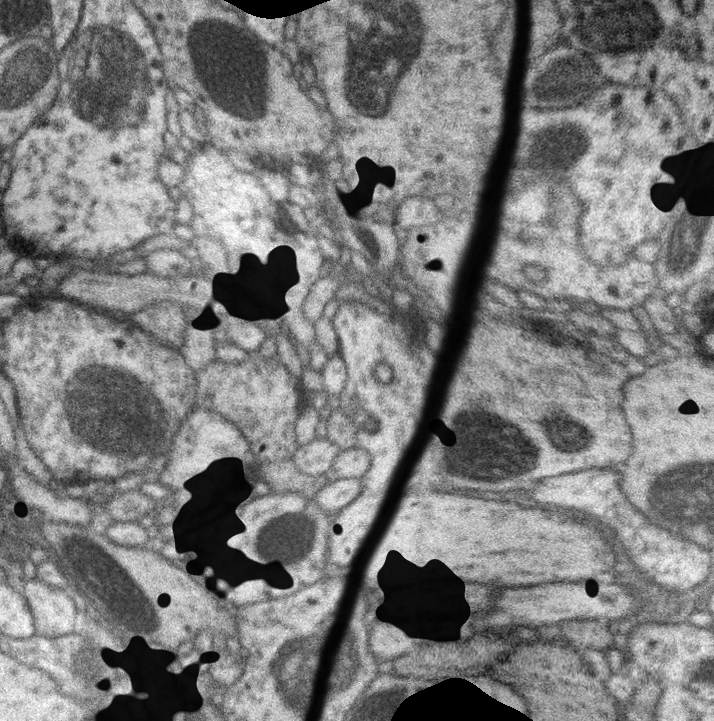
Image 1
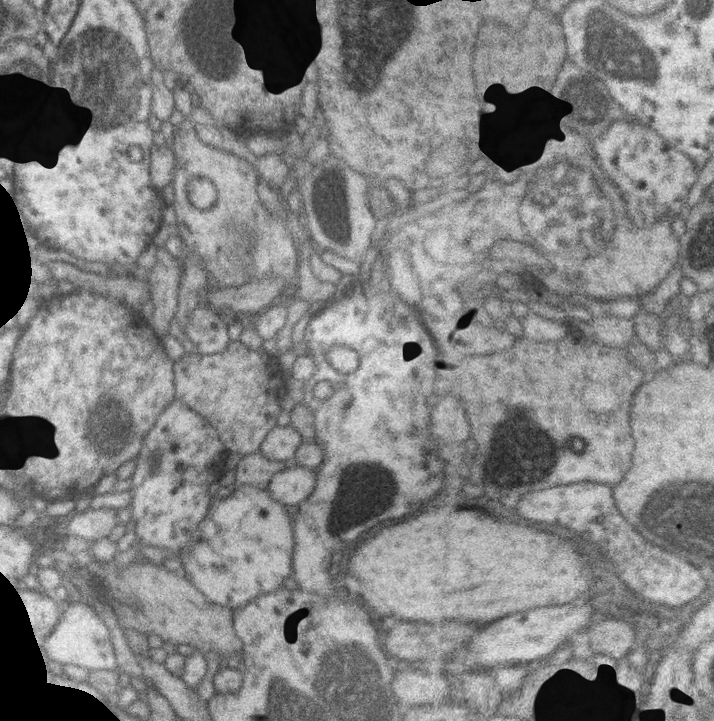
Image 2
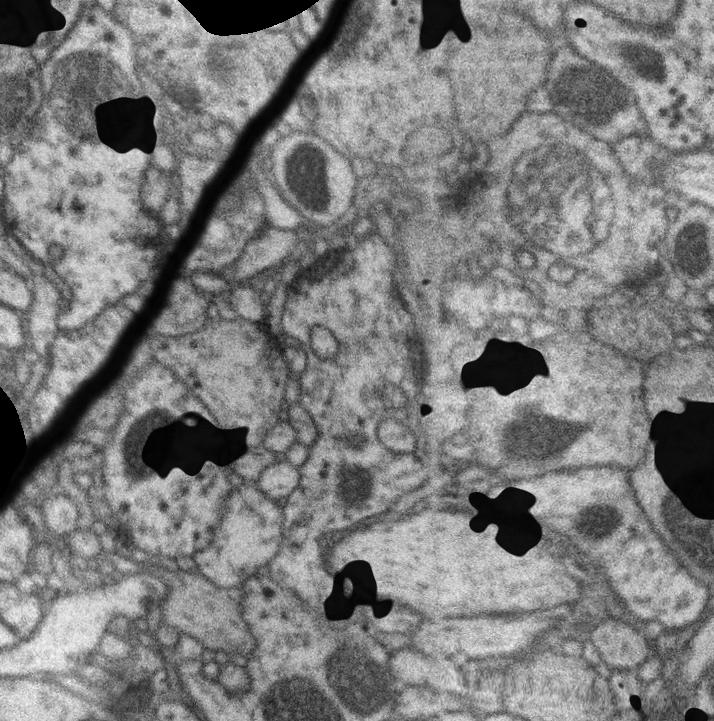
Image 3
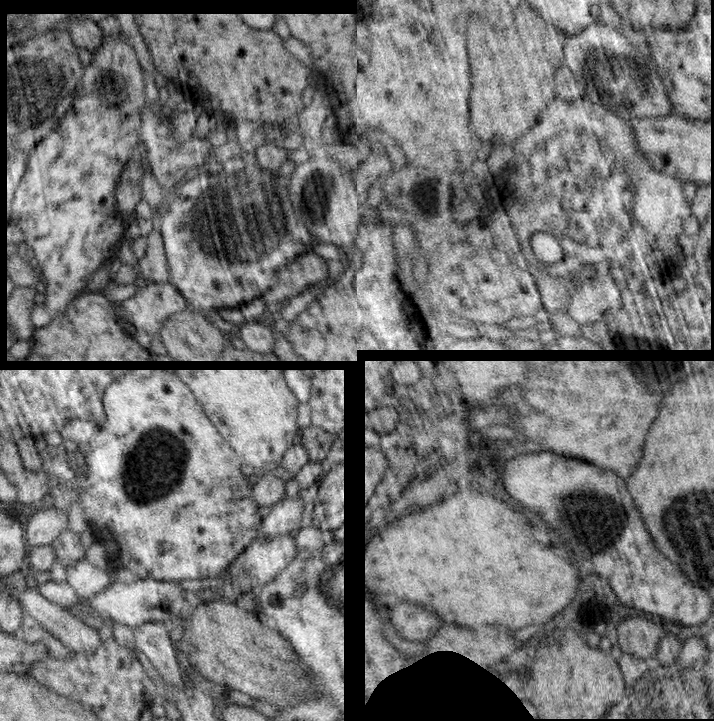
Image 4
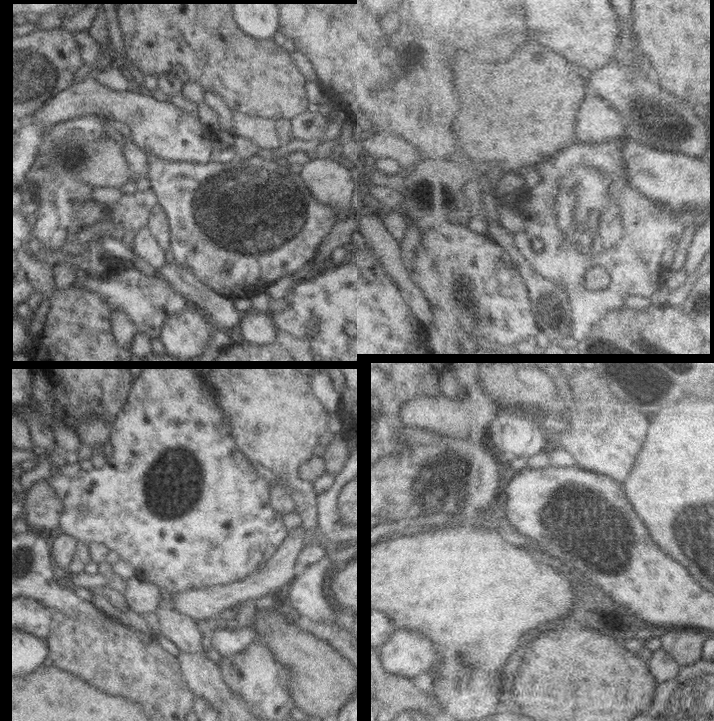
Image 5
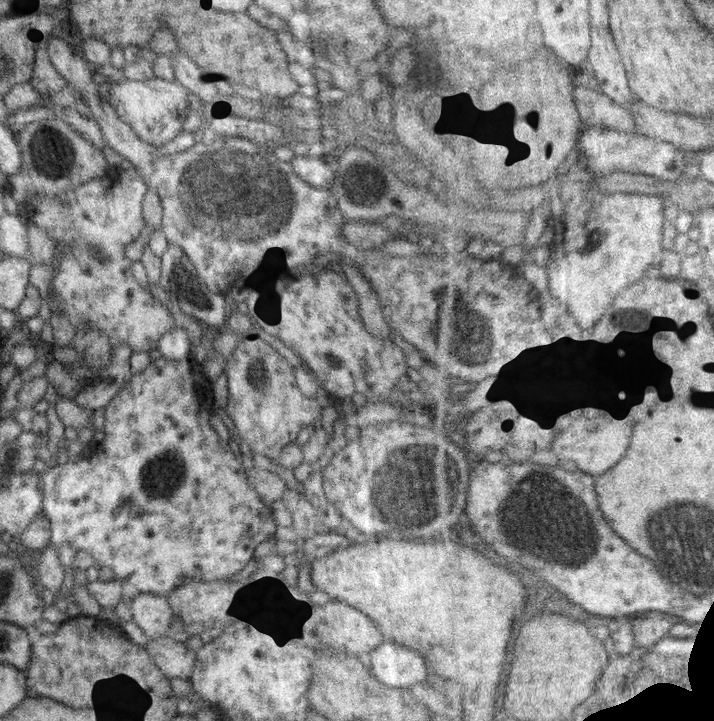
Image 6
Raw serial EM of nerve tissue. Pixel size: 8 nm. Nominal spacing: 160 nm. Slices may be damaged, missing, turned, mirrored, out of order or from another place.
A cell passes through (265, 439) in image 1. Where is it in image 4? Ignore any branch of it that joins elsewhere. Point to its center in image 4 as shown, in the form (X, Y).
(245, 396)

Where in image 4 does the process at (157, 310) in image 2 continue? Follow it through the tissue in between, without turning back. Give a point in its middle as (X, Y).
(153, 267)

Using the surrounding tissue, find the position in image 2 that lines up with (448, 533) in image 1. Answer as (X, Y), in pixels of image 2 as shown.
(471, 556)

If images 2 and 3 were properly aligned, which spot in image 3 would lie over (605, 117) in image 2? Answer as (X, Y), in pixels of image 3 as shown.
(594, 107)

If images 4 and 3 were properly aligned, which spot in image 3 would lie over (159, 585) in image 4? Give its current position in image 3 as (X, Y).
(163, 571)

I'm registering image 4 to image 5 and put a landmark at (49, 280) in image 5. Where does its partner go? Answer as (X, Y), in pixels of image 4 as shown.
(48, 298)

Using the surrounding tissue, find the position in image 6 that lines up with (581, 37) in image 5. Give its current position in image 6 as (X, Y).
(568, 30)

